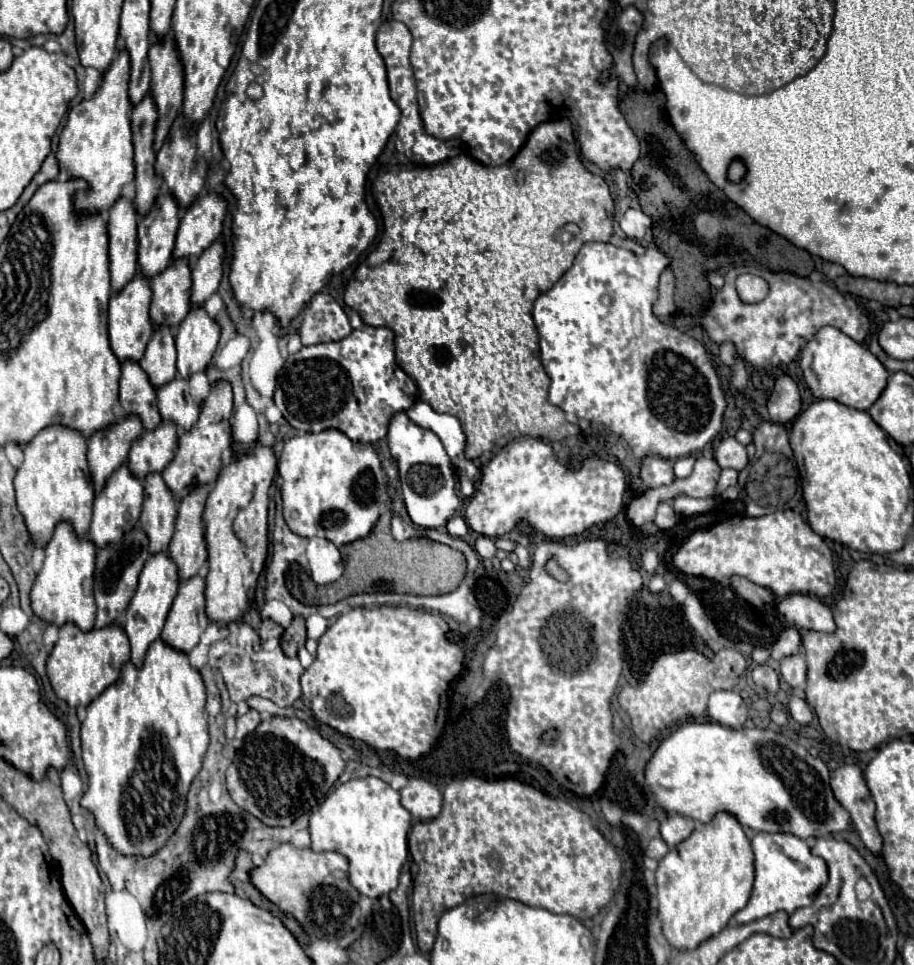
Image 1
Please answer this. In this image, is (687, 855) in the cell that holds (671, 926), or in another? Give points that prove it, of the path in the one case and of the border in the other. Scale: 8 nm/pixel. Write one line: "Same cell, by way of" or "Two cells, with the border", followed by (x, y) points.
Same cell, by way of (677, 922)

